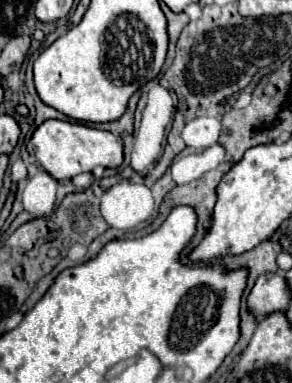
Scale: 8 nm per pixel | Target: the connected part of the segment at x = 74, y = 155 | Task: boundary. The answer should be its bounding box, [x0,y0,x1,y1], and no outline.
[26,119,122,181]

